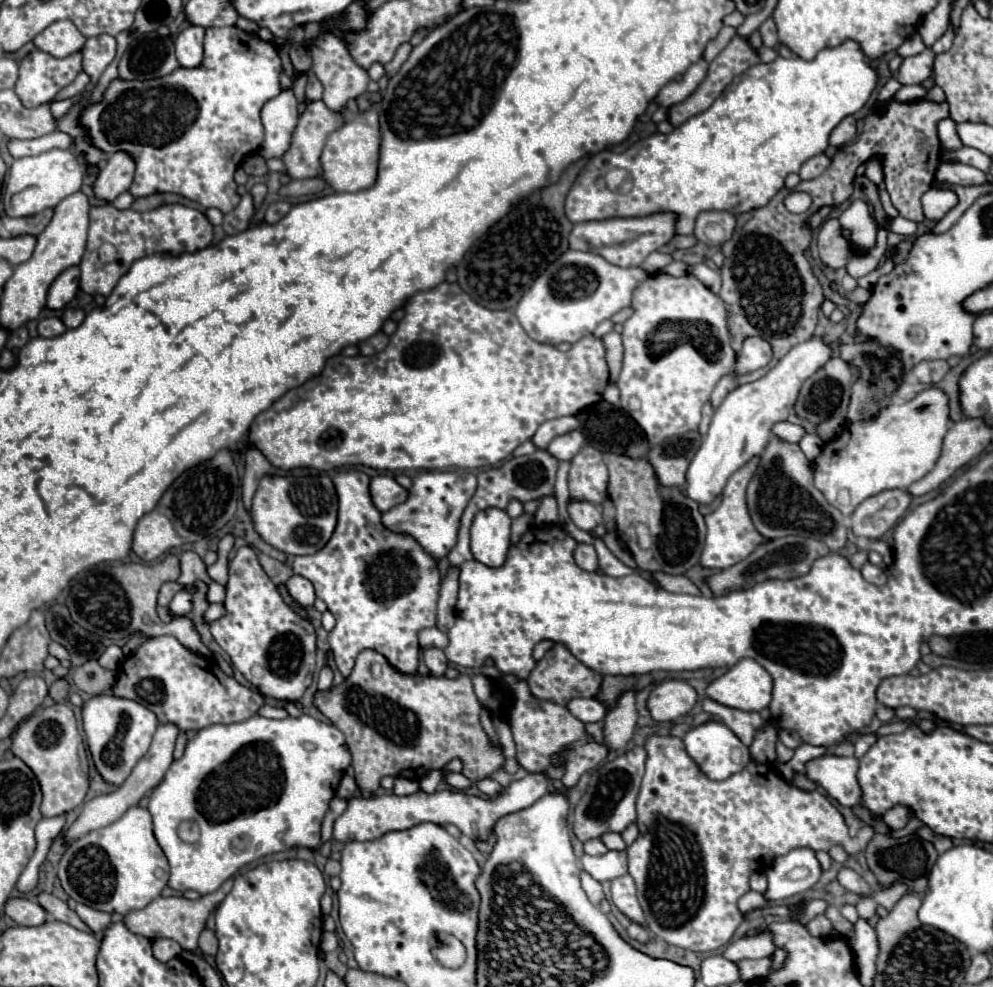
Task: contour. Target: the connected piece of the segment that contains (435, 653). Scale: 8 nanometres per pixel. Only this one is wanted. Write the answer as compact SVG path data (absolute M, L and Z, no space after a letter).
M424 649L422 655L424 655L426 667L430 669L430 675L442 677L444 671L446 671L446 667L448 667L448 661L444 657L444 651L442 649Z

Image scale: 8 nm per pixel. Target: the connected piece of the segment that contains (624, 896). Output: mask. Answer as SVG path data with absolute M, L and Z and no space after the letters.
M624 875L612 881L612 901L620 911L624 911L624 915L630 921L644 925L644 913L636 899L636 883L630 875Z

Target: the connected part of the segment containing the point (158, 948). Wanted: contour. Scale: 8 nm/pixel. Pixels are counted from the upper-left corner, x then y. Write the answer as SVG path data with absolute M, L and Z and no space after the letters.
M166 937L156 939L152 949L154 949L154 957L158 957L158 961L170 961L182 953L182 947L174 939L166 939Z

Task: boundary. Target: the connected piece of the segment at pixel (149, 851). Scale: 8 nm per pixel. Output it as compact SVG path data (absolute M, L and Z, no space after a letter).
M134 805L112 825L68 845L58 865L58 879L70 899L96 911L126 915L154 901L168 885L168 861L154 839L148 809Z

